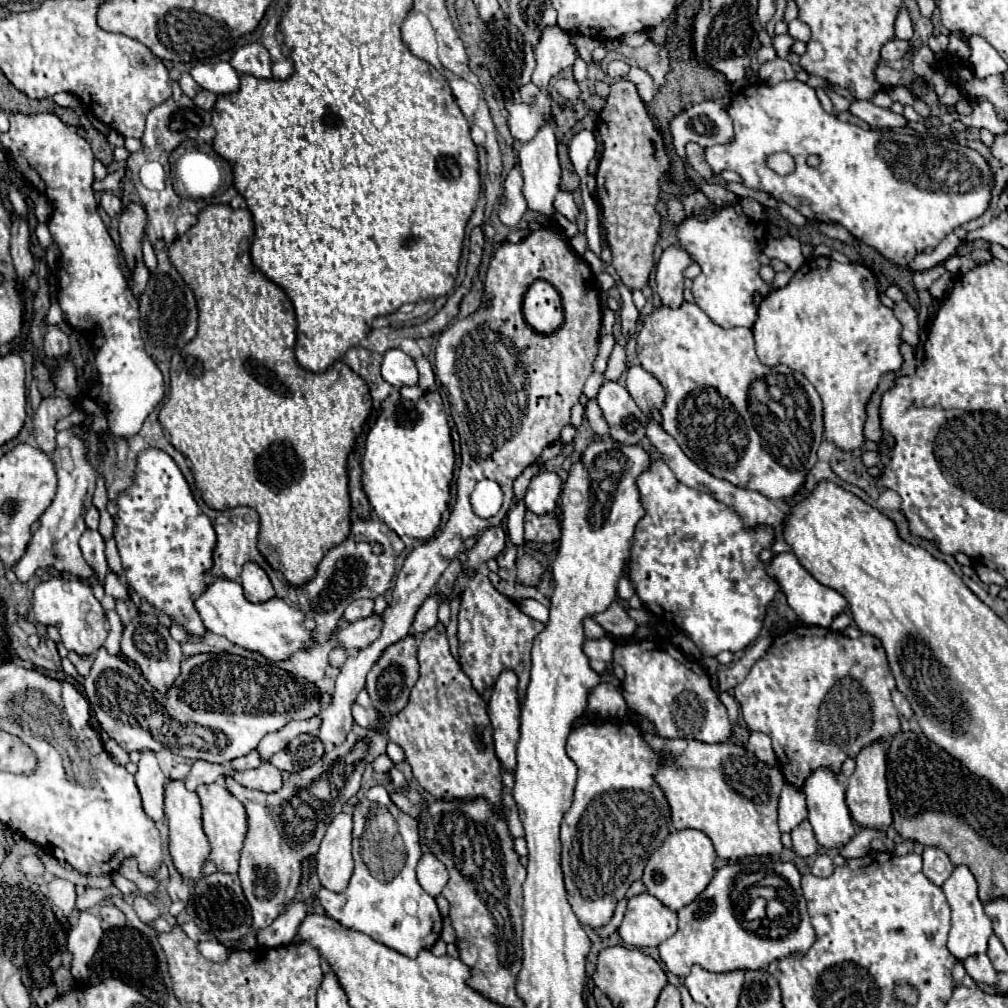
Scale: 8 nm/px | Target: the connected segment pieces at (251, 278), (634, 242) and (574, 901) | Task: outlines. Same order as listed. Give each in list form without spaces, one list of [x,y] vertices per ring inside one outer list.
[[[209,205],[197,215],[197,223],[181,235],[171,247],[169,247],[169,261],[175,265],[175,269],[181,273],[183,281],[191,285],[193,295],[197,299],[197,309],[199,309],[199,327],[197,335],[193,341],[185,345],[185,349],[179,351],[177,357],[171,361],[171,393],[163,409],[159,411],[159,423],[163,425],[165,431],[169,431],[171,445],[181,451],[187,459],[191,459],[193,467],[193,477],[195,477],[195,487],[205,501],[207,507],[211,509],[227,509],[227,507],[239,507],[247,505],[259,513],[259,543],[258,550],[275,570],[283,573],[283,577],[295,585],[301,587],[305,585],[313,575],[323,559],[323,555],[339,545],[347,535],[351,527],[351,503],[349,503],[349,493],[347,493],[347,455],[353,449],[355,435],[361,431],[369,411],[371,411],[371,397],[365,381],[353,373],[343,361],[335,361],[333,367],[329,367],[323,373],[311,373],[305,371],[297,365],[293,359],[293,345],[295,345],[295,311],[285,295],[285,291],[269,281],[261,271],[255,273],[249,257],[249,247],[253,239],[253,217],[247,209],[233,209],[229,205]]]
[[[619,79],[611,83],[609,97],[605,101],[605,107],[599,113],[597,121],[597,133],[603,141],[603,153],[599,159],[599,169],[597,169],[597,199],[601,205],[601,225],[609,241],[609,249],[613,253],[613,267],[623,279],[623,285],[629,291],[643,289],[649,281],[649,273],[653,269],[653,247],[657,243],[657,231],[659,231],[659,213],[655,211],[655,203],[661,197],[659,191],[659,181],[667,175],[669,167],[669,157],[665,155],[663,139],[659,131],[653,127],[653,121],[647,115],[647,109],[637,93],[637,87],[627,81]]]
[[[585,723],[569,735],[567,755],[577,765],[577,783],[573,805],[561,823],[561,869],[573,913],[595,929],[609,923],[617,901],[633,881],[641,879],[651,853],[669,835],[671,813],[653,781],[659,755],[645,745],[631,723]]]

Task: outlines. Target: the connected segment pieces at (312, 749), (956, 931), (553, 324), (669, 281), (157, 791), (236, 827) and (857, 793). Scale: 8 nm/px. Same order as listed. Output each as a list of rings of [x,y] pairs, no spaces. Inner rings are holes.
[[[303,733],[297,735],[283,751],[277,751],[269,761],[287,773],[297,773],[323,757],[323,743],[319,737]]]
[[[965,865],[955,867],[951,877],[943,883],[943,893],[951,907],[951,931],[949,931],[949,939],[947,939],[947,949],[959,961],[963,961],[965,957],[977,955],[977,953],[985,953],[987,941],[993,935],[993,929],[991,929],[991,921],[983,913],[983,905],[977,897],[977,881],[971,875],[971,871]]]
[[[535,281],[525,293],[523,315],[535,331],[555,331],[563,321],[563,307],[557,289],[547,281]]]
[[[677,247],[663,251],[657,263],[657,293],[661,305],[677,309],[683,305],[683,269],[691,263],[687,253],[681,253]]]
[[[143,751],[139,759],[139,771],[135,773],[135,783],[139,787],[147,817],[157,825],[165,825],[165,815],[163,815],[165,781],[167,777],[159,769],[155,755],[151,751]]]
[[[223,783],[199,785],[197,795],[203,805],[203,831],[211,845],[209,861],[213,861],[217,865],[217,871],[221,873],[237,873],[239,853],[243,849],[243,841],[247,835],[247,813],[243,803],[233,793],[229,793],[229,789]]]
[[[875,743],[863,749],[855,759],[857,767],[853,775],[847,779],[845,801],[847,801],[853,823],[861,829],[887,829],[893,821],[891,803],[887,795],[887,781],[885,781],[885,747],[887,743]]]

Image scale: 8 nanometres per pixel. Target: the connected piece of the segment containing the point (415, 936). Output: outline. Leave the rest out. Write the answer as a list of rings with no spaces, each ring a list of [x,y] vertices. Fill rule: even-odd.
[[[375,785],[365,793],[365,799],[357,803],[353,811],[353,859],[355,871],[351,875],[349,887],[343,893],[331,893],[327,889],[319,891],[319,901],[327,915],[339,921],[343,927],[361,931],[371,939],[383,943],[385,947],[403,953],[407,957],[417,957],[421,949],[431,949],[441,935],[441,915],[435,899],[423,891],[415,877],[415,865],[421,857],[419,845],[419,823],[411,815],[405,815],[389,799],[385,787]]]

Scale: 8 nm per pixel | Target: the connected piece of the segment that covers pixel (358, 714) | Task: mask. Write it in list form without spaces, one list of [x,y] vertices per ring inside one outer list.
[[[365,689],[359,693],[359,697],[353,703],[353,719],[361,727],[371,729],[373,725],[377,725],[377,711],[371,707],[371,701],[369,701],[369,695],[365,693]]]

